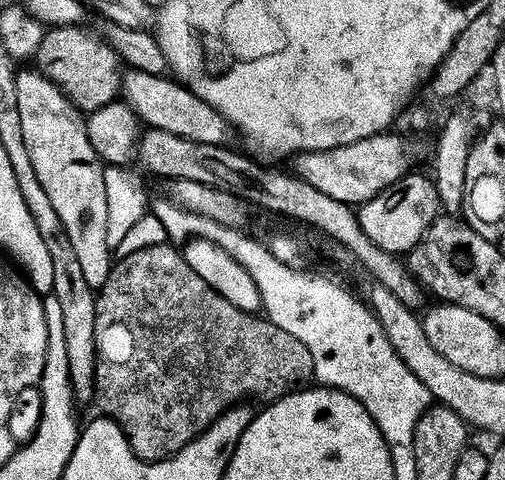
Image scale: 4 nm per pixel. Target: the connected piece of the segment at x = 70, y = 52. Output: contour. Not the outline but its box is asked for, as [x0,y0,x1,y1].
[34,25,122,113]

